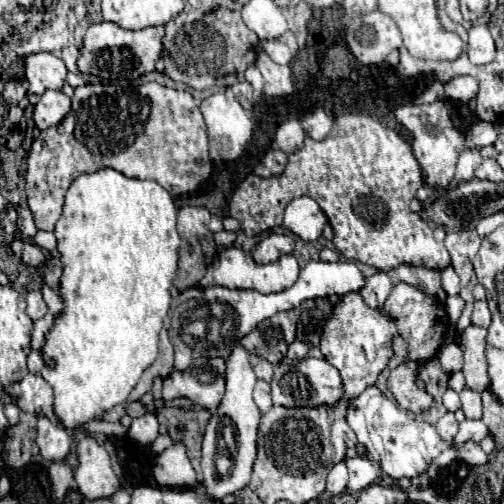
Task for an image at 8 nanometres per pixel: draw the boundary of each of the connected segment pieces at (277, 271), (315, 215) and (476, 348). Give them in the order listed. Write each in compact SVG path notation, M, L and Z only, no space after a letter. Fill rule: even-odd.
M231 246L231 248L223 248L221 252L217 252L217 256L213 258L213 264L207 268L207 274L201 282L201 286L207 288L207 286L219 284L219 286L225 286L225 288L257 290L261 294L273 294L273 292L281 292L281 290L293 286L297 276L299 276L299 264L297 264L293 254L281 256L279 260L269 262L269 264L257 264L249 252L245 252L239 246Z
M301 196L295 198L287 208L285 208L285 220L283 226L301 236L307 242L315 242L321 238L323 234L323 226L325 226L327 218L323 214L323 210L319 208L319 204L315 200L311 200L309 196Z
M469 326L463 332L463 354L465 354L465 366L463 366L463 374L467 380L467 386L483 392L483 388L477 388L477 382L487 382L487 358L485 358L485 350L487 350L487 330L485 328L477 328L477 326Z

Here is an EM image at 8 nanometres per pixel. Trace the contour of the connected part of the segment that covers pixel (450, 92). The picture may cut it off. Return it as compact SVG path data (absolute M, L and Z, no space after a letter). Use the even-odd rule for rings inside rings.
M457 76L445 84L445 96L453 102L467 104L477 96L477 80L473 76Z

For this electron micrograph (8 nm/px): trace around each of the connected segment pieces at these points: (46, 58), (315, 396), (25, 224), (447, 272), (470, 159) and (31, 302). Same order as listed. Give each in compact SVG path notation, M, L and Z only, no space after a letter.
M37 52L25 58L25 76L29 80L29 92L43 94L49 88L61 88L65 84L67 68L61 58L51 52Z
M305 358L305 360L291 360L291 362L279 362L275 364L273 380L271 380L271 396L273 404L279 406L319 406L327 404L333 406L341 398L341 378L339 372L327 364L327 360L317 358Z
M21 208L21 210L19 210L19 228L21 228L21 232L23 232L27 238L33 238L33 236L35 236L37 228L35 228L35 224L33 224L33 216L31 216L29 208Z
M447 266L447 268L441 270L441 284L443 284L443 288L445 288L445 292L447 292L449 296L457 296L459 290L461 290L461 286L459 286L459 276L455 274L455 270L453 270L451 266Z
M465 150L461 156L459 156L459 162L457 162L457 172L455 172L455 178L451 184L459 184L463 180L471 180L477 166L483 162L479 150Z
M29 292L27 294L27 314L31 316L31 320L41 320L47 314L47 306L41 298L41 292Z

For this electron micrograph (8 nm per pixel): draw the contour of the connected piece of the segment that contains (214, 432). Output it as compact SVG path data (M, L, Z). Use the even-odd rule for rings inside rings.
M237 344L231 352L231 356L227 358L227 392L217 408L217 412L211 416L209 426L205 430L203 436L203 462L205 462L205 494L213 500L221 500L227 494L239 492L241 488L245 488L249 484L249 476L251 476L251 468L255 462L255 454L257 454L257 430L259 430L259 418L261 418L261 410L257 408L257 404L253 402L253 386L255 386L255 374L253 368L249 364L249 352ZM231 428L235 434L235 452L231 454L231 470L229 476L221 478L217 468L215 468L215 460L217 460L217 452L219 452L219 434Z

